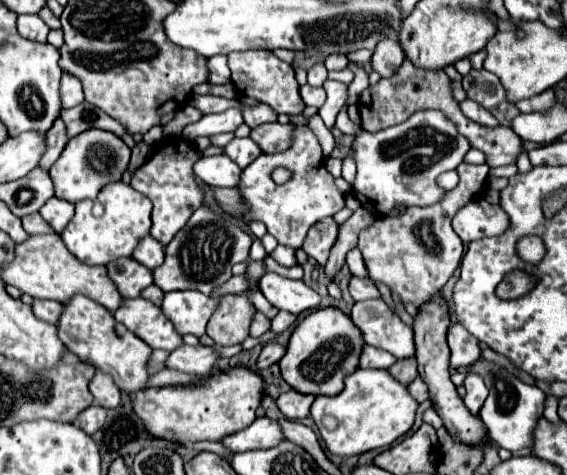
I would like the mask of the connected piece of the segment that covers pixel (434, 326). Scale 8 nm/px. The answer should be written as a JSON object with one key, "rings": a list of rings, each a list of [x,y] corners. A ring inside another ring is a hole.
{"rings":[[[435,295],[431,301],[427,301],[419,307],[415,321],[413,321],[415,349],[417,349],[415,357],[419,363],[419,375],[429,385],[429,397],[433,401],[433,407],[437,409],[439,417],[443,419],[443,425],[449,429],[449,433],[453,433],[453,437],[457,437],[459,441],[465,441],[469,445],[487,445],[485,425],[481,425],[479,417],[473,417],[465,409],[463,399],[459,397],[455,385],[449,379],[449,347],[445,341],[449,325],[451,325],[451,315],[449,315],[449,307],[447,307],[447,301],[443,299],[443,295]]]}

